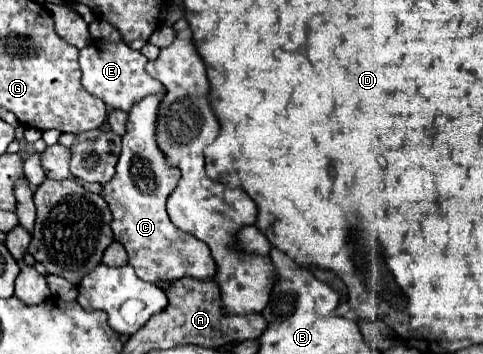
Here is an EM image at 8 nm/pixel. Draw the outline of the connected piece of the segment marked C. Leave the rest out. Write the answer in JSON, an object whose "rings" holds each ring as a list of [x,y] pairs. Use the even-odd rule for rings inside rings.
{"rings":[[[151,94],[151,96],[145,96],[143,100],[139,100],[129,110],[127,132],[123,136],[123,148],[121,148],[121,156],[117,162],[117,172],[107,184],[103,184],[101,196],[105,198],[105,202],[109,204],[109,208],[113,212],[113,222],[111,222],[113,236],[127,250],[129,264],[135,268],[135,272],[141,280],[155,282],[159,286],[169,284],[171,280],[179,280],[183,276],[195,276],[199,280],[209,280],[215,276],[215,262],[209,252],[209,246],[193,236],[187,236],[185,232],[179,232],[179,228],[173,226],[173,222],[169,220],[167,210],[165,210],[165,202],[167,202],[169,194],[175,190],[175,184],[179,180],[177,178],[179,170],[167,166],[163,152],[159,152],[159,146],[155,144],[155,122],[157,122],[159,102],[161,102],[161,96]]]}

